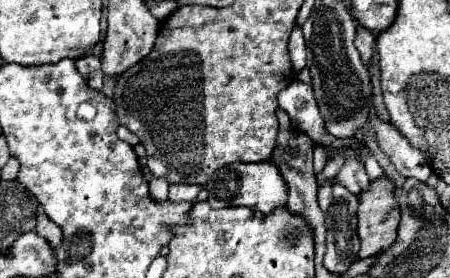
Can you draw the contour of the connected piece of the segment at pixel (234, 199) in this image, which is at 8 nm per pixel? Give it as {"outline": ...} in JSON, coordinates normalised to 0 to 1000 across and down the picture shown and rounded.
{"outline":[[[520,583],[498,604],[489,604],[471,647],[453,662],[462,683],[462,734],[471,748],[498,748],[498,741],[551,741],[560,755],[573,755],[582,770],[600,770],[613,748],[631,748],[640,719],[640,669],[627,647],[627,626],[613,590],[604,583],[569,583],[569,590],[542,590]]]}

